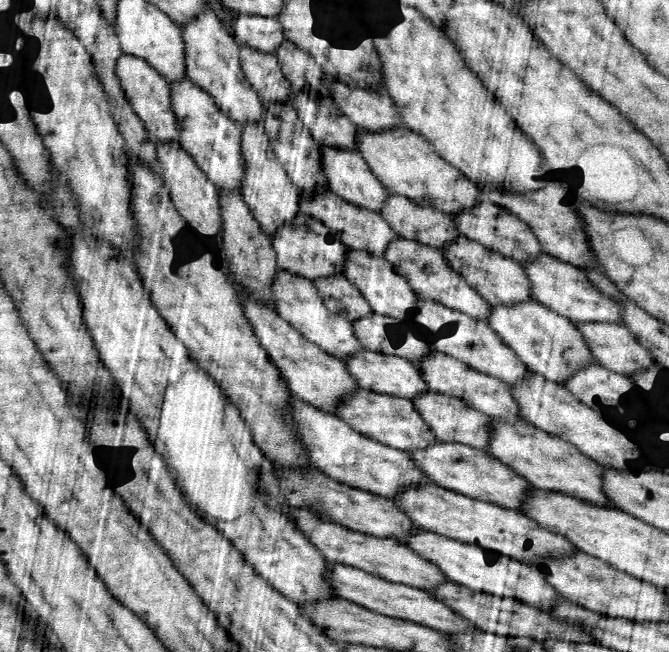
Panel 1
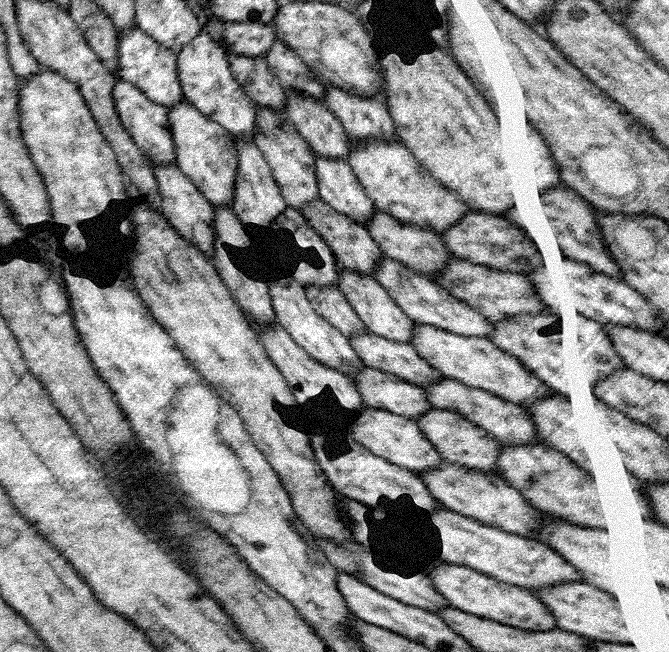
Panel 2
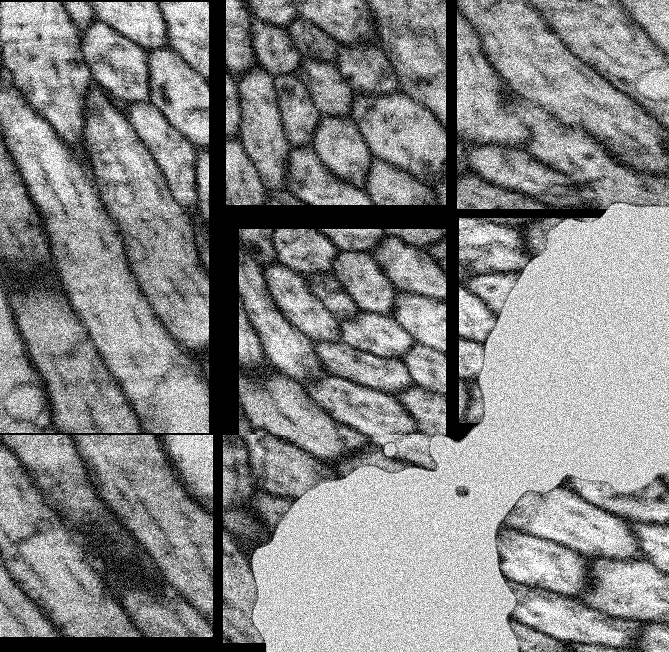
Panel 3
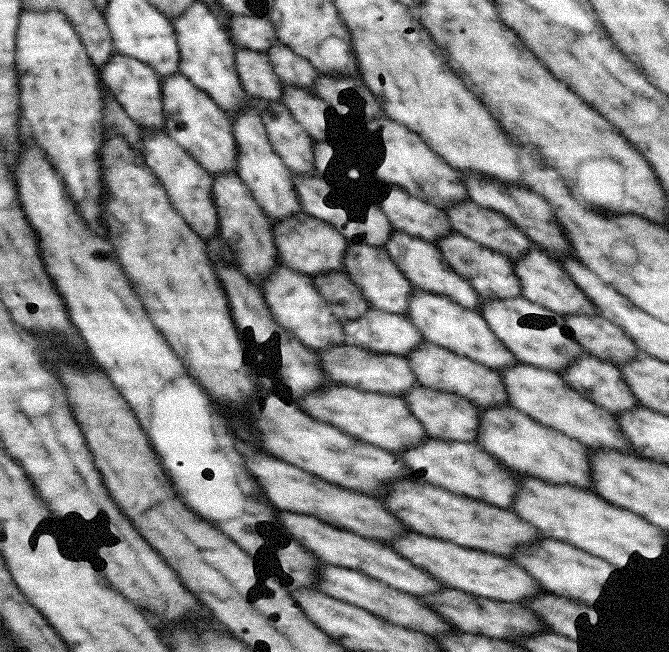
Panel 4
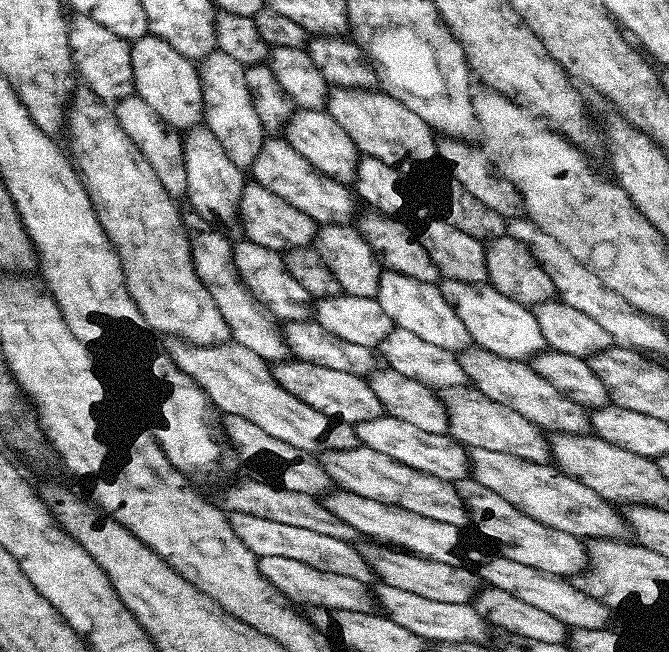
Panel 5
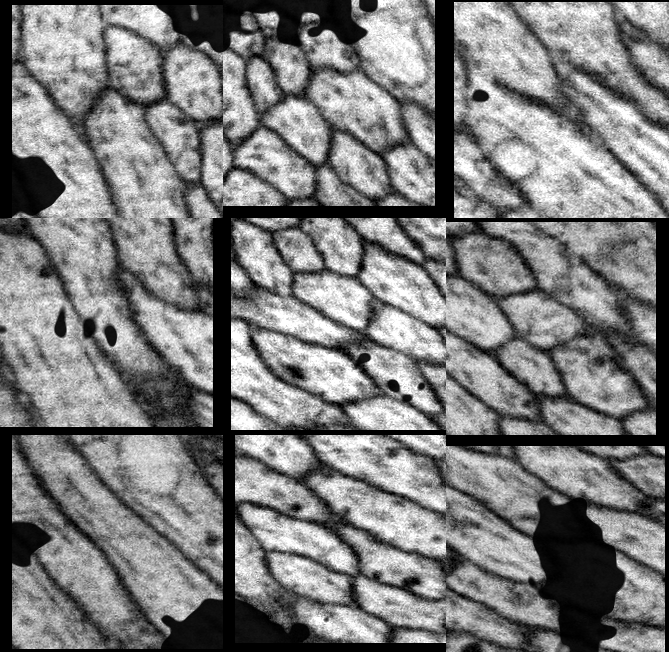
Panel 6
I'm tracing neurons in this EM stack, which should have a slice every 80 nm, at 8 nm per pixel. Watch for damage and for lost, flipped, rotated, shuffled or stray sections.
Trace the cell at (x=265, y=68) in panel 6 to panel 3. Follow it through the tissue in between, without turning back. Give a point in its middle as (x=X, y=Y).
(x=301, y=121)

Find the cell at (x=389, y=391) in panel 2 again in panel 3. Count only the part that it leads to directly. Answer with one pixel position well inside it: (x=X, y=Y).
(x=388, y=376)

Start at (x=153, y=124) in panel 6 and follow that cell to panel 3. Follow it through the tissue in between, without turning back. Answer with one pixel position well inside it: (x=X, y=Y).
(x=175, y=155)

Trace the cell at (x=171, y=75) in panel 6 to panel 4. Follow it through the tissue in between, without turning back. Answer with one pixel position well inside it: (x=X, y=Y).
(x=195, y=121)

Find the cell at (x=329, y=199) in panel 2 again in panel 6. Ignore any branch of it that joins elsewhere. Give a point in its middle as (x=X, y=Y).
(x=301, y=127)

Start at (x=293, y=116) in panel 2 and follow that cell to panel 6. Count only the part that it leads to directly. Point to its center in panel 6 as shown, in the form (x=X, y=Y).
(x=293, y=72)

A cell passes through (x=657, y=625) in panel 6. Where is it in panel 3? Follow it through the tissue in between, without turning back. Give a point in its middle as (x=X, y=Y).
(x=636, y=591)

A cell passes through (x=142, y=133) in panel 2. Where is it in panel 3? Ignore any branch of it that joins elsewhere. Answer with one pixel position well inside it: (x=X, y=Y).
(x=118, y=64)

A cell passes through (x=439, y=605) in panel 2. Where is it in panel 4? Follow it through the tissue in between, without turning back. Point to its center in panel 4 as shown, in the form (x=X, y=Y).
(x=344, y=549)

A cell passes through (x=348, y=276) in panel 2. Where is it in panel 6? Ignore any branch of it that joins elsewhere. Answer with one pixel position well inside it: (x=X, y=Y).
(x=341, y=247)

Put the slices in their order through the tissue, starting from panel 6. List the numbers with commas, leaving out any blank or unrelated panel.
6, 5, 3, 4, 1, 2

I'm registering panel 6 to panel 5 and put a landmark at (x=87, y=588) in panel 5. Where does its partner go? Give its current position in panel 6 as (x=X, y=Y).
(x=101, y=583)

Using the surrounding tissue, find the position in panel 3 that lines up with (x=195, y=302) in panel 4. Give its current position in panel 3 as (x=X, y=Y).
(x=192, y=288)

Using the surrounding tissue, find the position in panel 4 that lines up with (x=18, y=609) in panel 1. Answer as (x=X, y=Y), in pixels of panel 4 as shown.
(x=11, y=604)

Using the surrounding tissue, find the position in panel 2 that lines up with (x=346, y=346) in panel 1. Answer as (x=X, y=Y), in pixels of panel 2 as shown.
(x=334, y=351)

